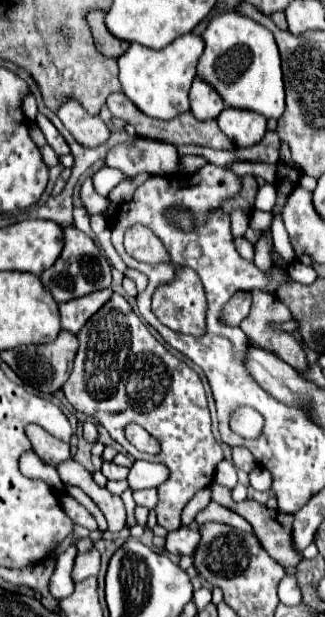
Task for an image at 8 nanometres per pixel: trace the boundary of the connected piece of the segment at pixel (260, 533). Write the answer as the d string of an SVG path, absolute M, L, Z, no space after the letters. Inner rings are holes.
M216 482L210 486L210 492L212 492L212 500L214 500L214 502L218 502L218 504L222 504L224 508L228 508L228 510L240 514L240 516L252 526L252 530L254 530L256 538L260 540L262 548L264 548L280 566L288 568L288 566L296 566L296 564L300 562L302 556L292 548L292 538L290 538L290 534L292 534L292 516L290 516L290 514L283 512L280 514L277 510L269 509L258 502L254 502L254 500L234 502L234 500L232 500L232 490L226 490L226 486L218 486Z

